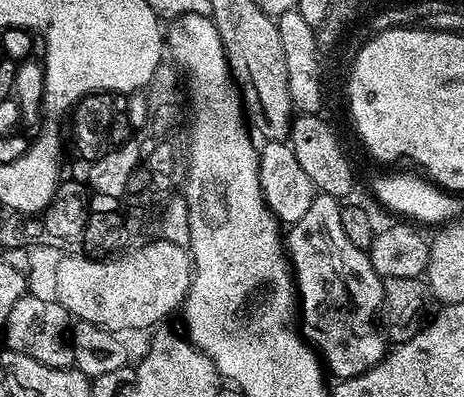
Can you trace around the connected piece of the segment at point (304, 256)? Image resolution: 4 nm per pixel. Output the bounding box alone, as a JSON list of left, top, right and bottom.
[284,193,388,378]

